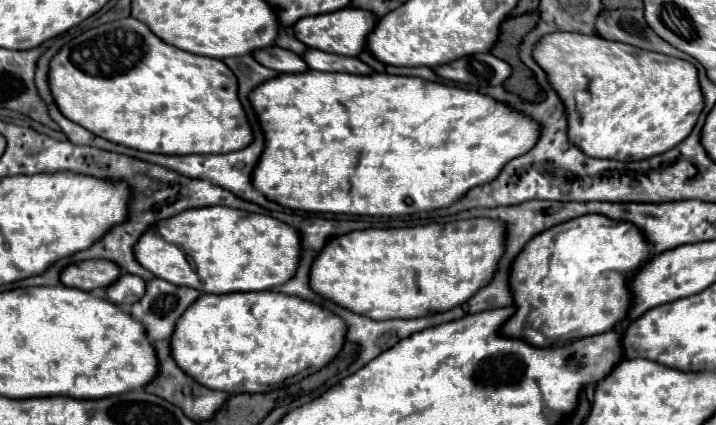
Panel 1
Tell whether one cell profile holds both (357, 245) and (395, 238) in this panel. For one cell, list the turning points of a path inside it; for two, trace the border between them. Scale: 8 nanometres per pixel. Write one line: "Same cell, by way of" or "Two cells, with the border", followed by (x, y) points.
Same cell, by way of (360, 241)

